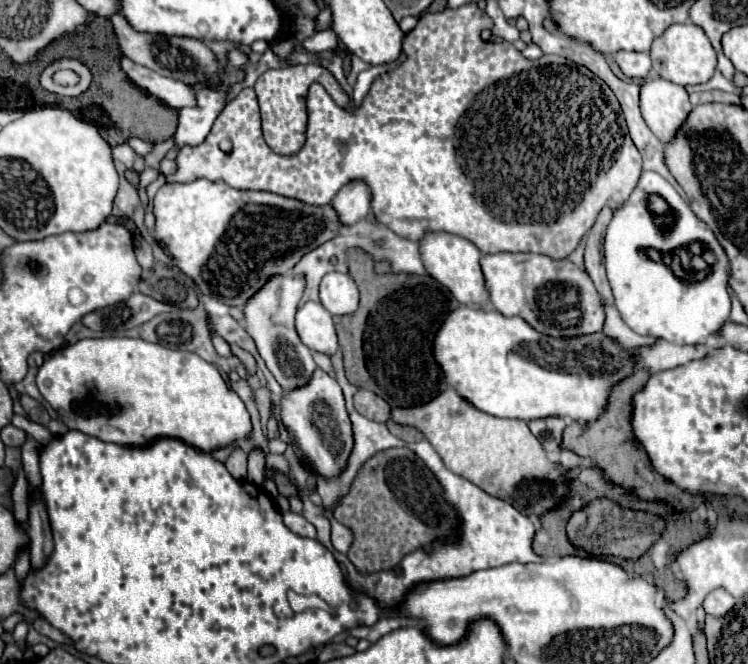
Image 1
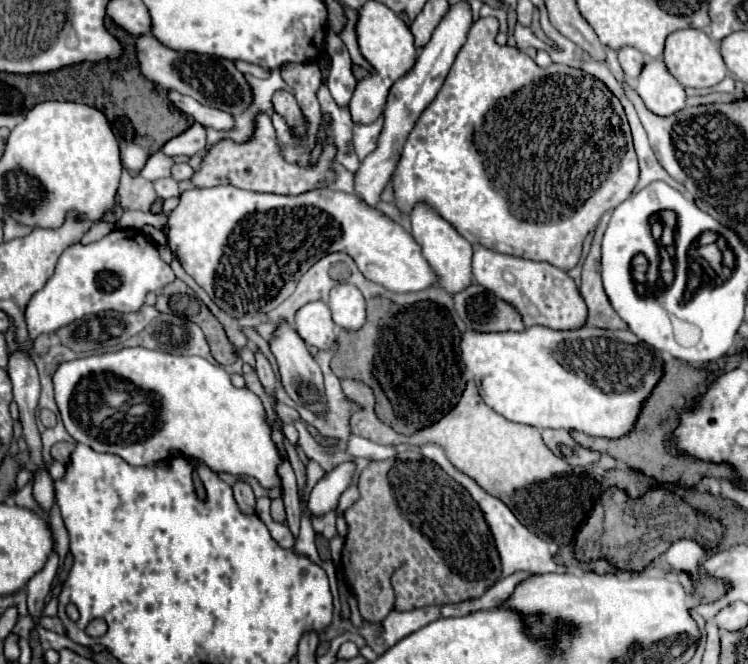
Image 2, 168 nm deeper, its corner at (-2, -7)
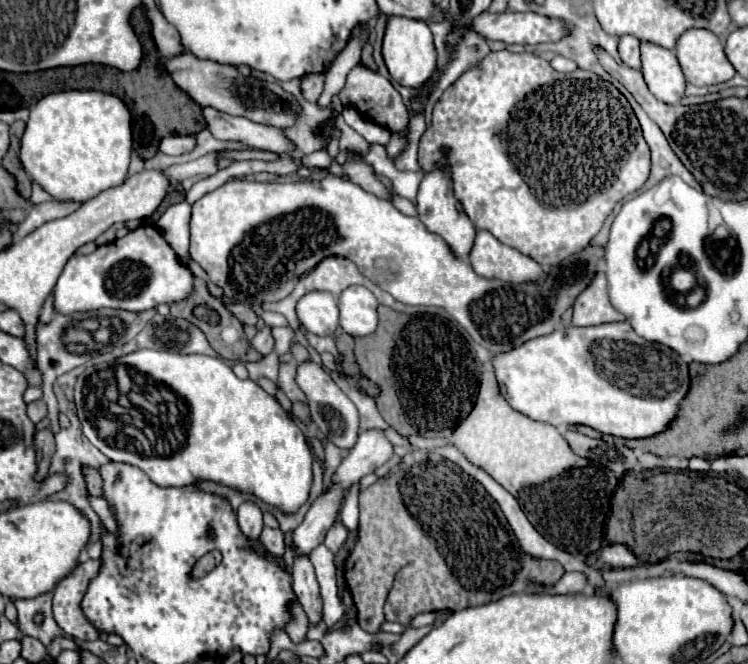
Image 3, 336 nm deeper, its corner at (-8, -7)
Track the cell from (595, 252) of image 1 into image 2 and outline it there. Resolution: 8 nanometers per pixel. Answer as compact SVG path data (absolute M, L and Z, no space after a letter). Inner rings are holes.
M604 214L600 224L598 224L592 248L590 248L588 258L584 262L584 268L582 268L580 296L584 298L584 302L588 306L588 324L590 326L610 328L610 330L624 330L628 326L614 312L614 308L612 308L612 304L610 304L610 300L608 300L608 296L604 292L602 280L600 280L600 240L602 240L602 234L606 230L608 220L610 220L610 214Z

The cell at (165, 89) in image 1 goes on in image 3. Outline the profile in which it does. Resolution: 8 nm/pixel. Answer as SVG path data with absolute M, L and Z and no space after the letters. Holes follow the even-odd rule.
M208 106L202 108L202 114L208 122L212 136L218 140L238 140L252 148L260 148L276 154L284 154L286 150L292 148L280 128L264 126L242 116L230 116Z

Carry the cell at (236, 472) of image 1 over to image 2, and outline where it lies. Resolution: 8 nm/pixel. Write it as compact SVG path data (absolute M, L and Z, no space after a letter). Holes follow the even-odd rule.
M236 482L234 484L234 500L240 508L242 514L256 514L256 498L252 488L246 482Z

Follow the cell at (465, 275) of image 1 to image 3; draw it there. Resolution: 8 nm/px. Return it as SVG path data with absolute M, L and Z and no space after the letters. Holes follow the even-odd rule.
M432 170L428 174L424 174L424 180L420 182L420 192L418 192L418 218L420 222L434 234L442 236L444 242L450 246L452 254L460 260L466 260L472 252L474 246L474 238L476 238L476 228L472 226L472 222L468 220L468 216L464 216L464 210L460 208L458 200L452 196L452 182L448 178L446 172L442 170Z

